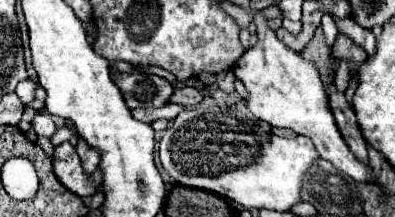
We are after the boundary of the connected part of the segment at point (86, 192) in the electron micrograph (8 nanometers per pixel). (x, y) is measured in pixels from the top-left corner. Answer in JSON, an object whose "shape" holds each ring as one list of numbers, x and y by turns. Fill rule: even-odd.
{"shape":[[62,142,60,146,54,148,52,168,62,186,66,186,76,196,90,196,96,192,96,186,92,184,90,176,82,174,78,154,70,142]]}

